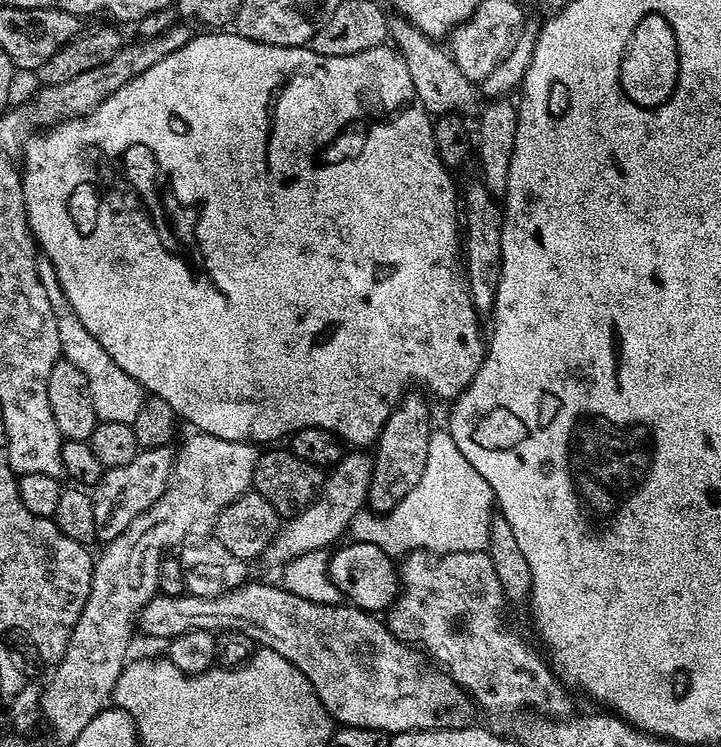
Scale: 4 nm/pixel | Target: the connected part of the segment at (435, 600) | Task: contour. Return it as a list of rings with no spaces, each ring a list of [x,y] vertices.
[[[487,551],[447,552],[445,556],[430,558],[427,552],[410,552],[399,561],[400,590],[396,601],[387,609],[388,628],[405,644],[426,653],[429,661],[442,666],[459,688],[488,712],[516,712],[519,708],[536,708],[537,713],[553,718],[569,715],[565,685],[546,663],[516,632],[504,625],[504,592],[494,574],[494,562]]]

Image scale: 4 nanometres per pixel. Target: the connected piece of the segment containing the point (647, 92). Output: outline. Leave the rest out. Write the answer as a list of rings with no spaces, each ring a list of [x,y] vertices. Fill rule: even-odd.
[[[651,12],[642,18],[642,22],[638,22],[638,26],[634,26],[634,34],[630,34],[630,42],[620,63],[620,88],[638,106],[657,108],[672,96],[679,73],[680,47],[674,30],[666,18]]]

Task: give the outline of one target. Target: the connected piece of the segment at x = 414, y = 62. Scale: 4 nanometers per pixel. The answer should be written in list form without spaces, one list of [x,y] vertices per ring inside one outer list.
[[[396,14],[388,21],[388,34],[400,57],[406,62],[406,70],[410,70],[410,82],[414,82],[416,99],[421,108],[433,117],[462,116],[475,117],[482,107],[478,88],[458,70],[451,55],[439,48],[437,41],[424,33],[424,29],[414,26],[403,16]]]

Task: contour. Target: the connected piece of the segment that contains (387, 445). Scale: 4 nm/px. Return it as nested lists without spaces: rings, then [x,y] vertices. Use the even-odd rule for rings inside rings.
[[[416,390],[405,392],[392,408],[390,418],[386,418],[384,429],[376,437],[366,504],[377,514],[389,512],[398,502],[402,502],[402,498],[406,498],[406,494],[410,494],[410,490],[418,486],[418,478],[422,478],[422,470],[426,470],[430,434],[434,431],[427,399],[429,400],[427,395]]]

